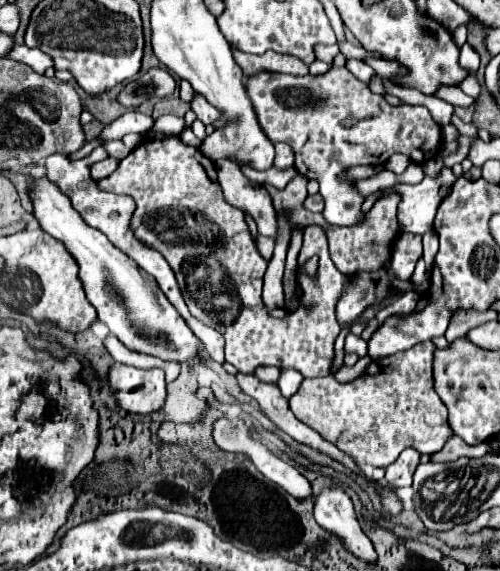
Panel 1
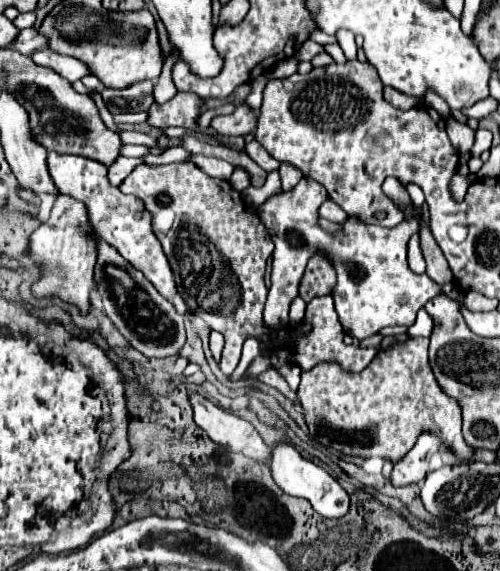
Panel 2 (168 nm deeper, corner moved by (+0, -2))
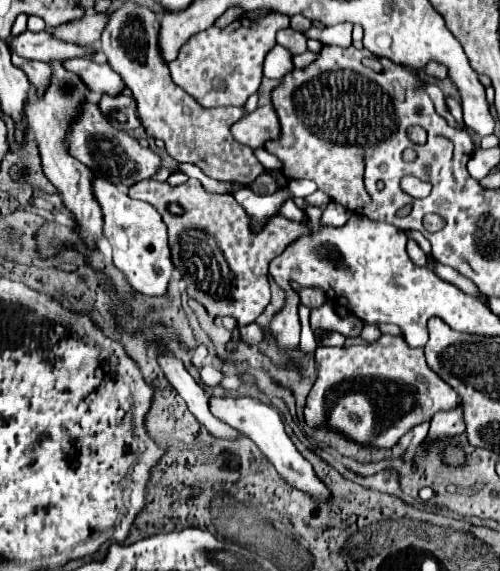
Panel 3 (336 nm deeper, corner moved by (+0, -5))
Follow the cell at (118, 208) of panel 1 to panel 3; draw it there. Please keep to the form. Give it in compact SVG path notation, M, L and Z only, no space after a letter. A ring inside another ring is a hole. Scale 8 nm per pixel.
M95 179L93 191L95 191L95 199L103 209L103 219L105 219L103 231L113 247L115 267L127 277L127 281L135 291L153 297L165 295L173 273L173 261L167 243L167 227L159 211L145 201L131 199L127 193L121 193L115 185L103 179Z

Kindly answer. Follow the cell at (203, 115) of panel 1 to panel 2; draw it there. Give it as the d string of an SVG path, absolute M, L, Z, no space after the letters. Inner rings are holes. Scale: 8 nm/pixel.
M247 104L235 108L235 112L227 116L213 116L211 128L221 136L241 136L253 132L257 124L257 112L251 112Z

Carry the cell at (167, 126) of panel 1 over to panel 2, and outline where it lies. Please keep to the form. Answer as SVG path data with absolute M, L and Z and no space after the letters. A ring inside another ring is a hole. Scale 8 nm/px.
M237 166L229 182L231 182L231 186L233 186L235 190L239 190L239 192L241 192L243 188L247 188L247 186L251 184L251 176L249 176L249 172L247 172L245 168L241 168L241 166Z

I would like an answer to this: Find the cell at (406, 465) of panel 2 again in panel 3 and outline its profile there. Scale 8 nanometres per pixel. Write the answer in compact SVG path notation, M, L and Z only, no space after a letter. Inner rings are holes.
M459 403L457 409L449 409L449 411L441 411L441 413L433 415L431 429L429 429L429 435L427 435L425 443L431 441L431 439L453 437L453 435L459 435L463 431L465 431L465 421L463 421L461 403Z

